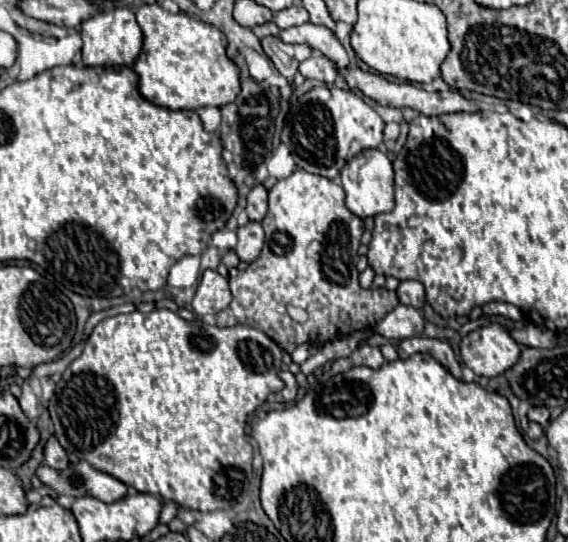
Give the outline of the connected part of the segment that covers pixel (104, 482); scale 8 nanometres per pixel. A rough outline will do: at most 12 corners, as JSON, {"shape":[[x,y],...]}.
{"shape":[[85,460],[67,470],[39,466],[37,476],[57,494],[117,502],[125,482]]}

